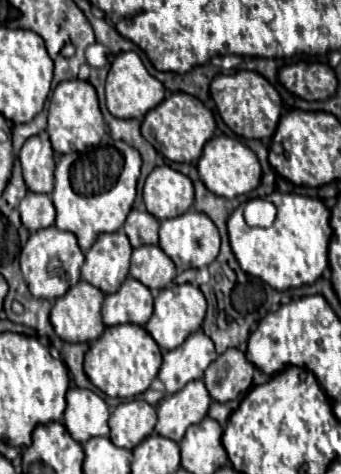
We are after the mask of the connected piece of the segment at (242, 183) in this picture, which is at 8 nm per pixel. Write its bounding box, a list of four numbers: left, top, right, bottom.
[197,135,261,199]

